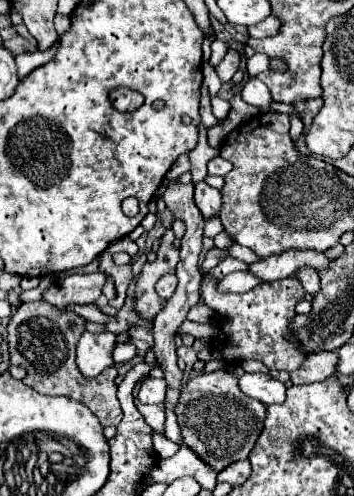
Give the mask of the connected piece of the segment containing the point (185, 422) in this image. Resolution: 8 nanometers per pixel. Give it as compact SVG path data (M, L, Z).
M226 370L192 376L182 386L178 404L174 408L182 432L182 444L188 446L200 460L206 460L206 464L210 464L210 468L216 472L228 468L232 462L248 458L256 438L262 432L264 412L266 406L240 392L238 378Z

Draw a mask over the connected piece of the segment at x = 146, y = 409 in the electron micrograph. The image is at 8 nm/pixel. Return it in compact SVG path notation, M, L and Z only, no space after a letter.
M134 398L135 405L139 412L143 415L147 424L155 431L164 434L165 408L166 402L157 406L146 406L139 402L138 398Z

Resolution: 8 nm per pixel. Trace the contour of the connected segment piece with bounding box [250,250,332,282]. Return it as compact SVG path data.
M286 250L282 254L264 258L250 266L250 272L266 282L280 280L286 276L292 276L300 266L312 266L318 272L330 266L330 258L326 258L318 250Z

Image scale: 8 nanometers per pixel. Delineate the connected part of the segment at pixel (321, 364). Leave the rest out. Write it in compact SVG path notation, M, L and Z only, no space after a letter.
M318 352L318 354L308 354L306 364L302 368L290 372L292 384L310 384L310 382L320 382L328 376L332 376L336 370L338 354L336 352Z

